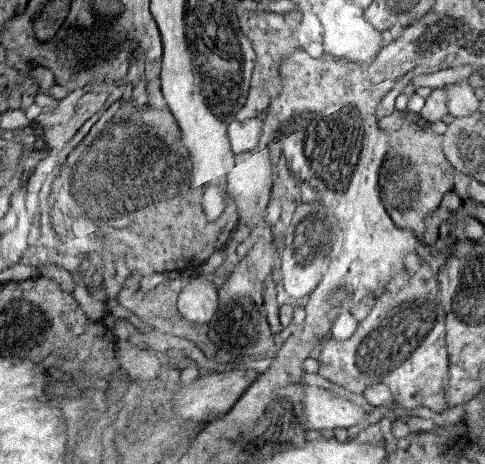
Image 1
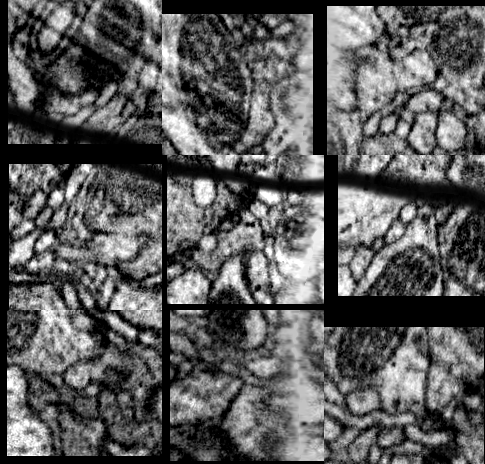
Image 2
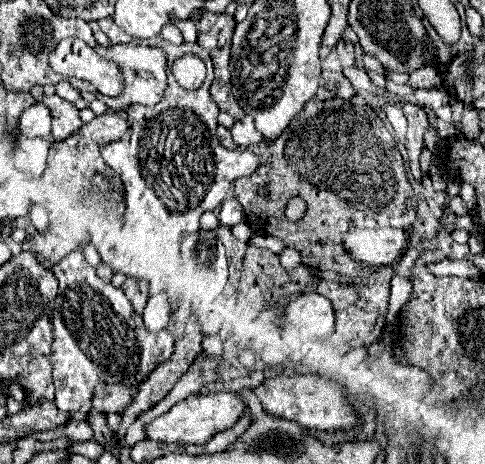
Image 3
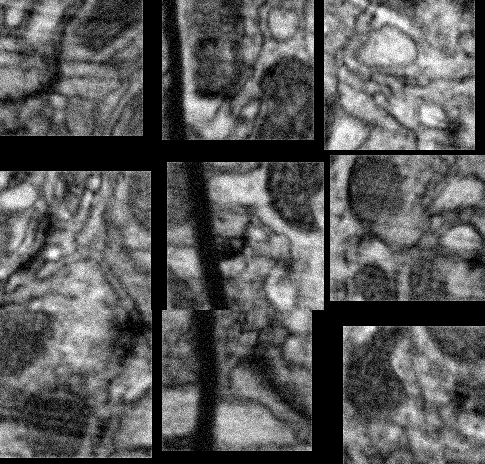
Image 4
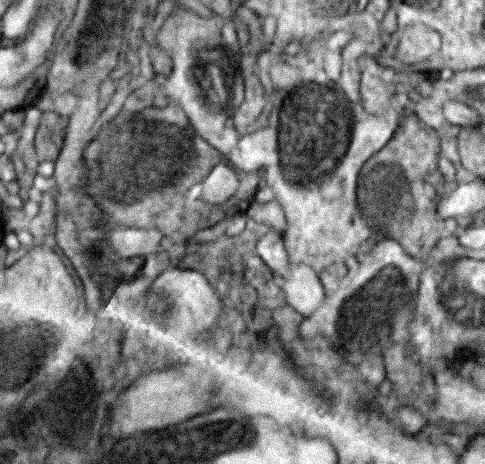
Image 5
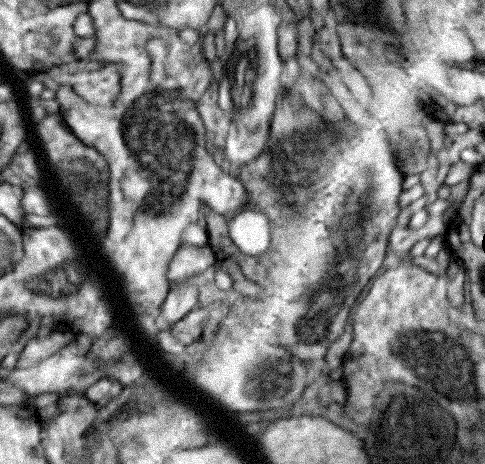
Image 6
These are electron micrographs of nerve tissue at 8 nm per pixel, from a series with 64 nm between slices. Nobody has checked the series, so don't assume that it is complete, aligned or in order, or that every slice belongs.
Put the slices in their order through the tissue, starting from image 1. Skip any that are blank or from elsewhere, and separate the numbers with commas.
1, 2, 3, 4, 5, 6

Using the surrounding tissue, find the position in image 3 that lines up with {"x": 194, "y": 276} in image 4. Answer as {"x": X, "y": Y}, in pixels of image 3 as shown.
{"x": 352, "y": 260}

